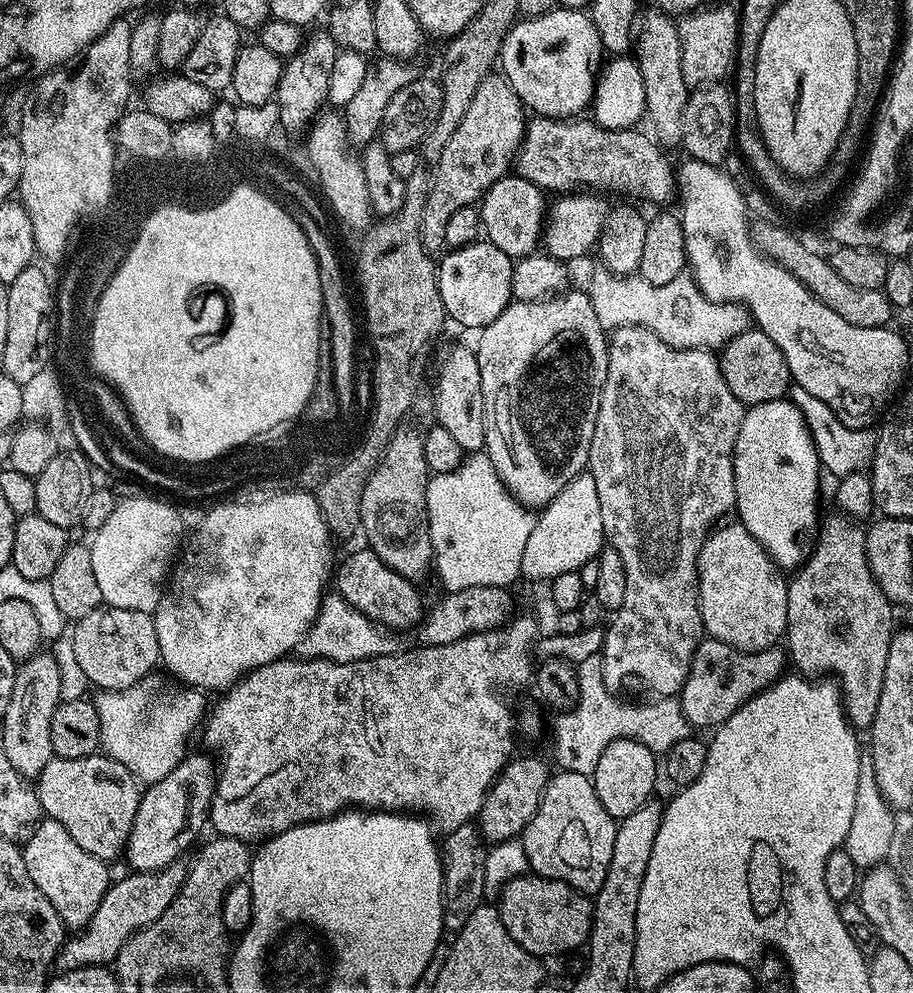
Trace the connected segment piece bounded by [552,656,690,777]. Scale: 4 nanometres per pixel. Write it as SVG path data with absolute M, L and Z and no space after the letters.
M600 656L586 658L586 662L576 668L576 673L580 697L574 707L557 715L560 716L556 720L560 737L552 744L552 752L563 771L591 777L598 766L598 758L602 758L602 750L615 740L637 740L651 752L663 754L674 742L682 742L682 738L690 735L690 725L686 714L682 714L679 699L652 698L649 704L627 704L619 700L617 693L606 686Z

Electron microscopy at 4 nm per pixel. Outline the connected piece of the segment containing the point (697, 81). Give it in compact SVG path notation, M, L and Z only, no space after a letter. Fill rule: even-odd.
M716 4L697 8L679 21L682 42L682 78L689 89L701 89L723 81L723 76L733 71L736 58L736 39L740 33L740 22L735 7ZM684 20L684 21L683 21Z

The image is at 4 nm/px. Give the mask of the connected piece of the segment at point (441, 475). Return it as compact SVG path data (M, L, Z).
M486 454L479 455L469 455L454 470L435 473L429 479L426 490L434 572L437 577L440 575L440 580L448 592L466 590L474 586L508 588L516 579L520 580L522 552L536 524L537 517L509 494L508 487L498 478L490 458Z

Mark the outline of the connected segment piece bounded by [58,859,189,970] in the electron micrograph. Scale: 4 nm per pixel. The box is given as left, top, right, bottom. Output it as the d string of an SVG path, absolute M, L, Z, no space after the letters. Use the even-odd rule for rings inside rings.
M183 859L159 868L156 872L129 871L120 881L109 883L106 894L94 910L94 918L90 918L88 927L69 935L65 939L59 953L58 964L61 969L90 968L93 966L108 966L115 961L116 956L126 946L126 942L136 932L141 932L148 924L152 924L174 902L180 892L180 887L188 877L189 865Z

